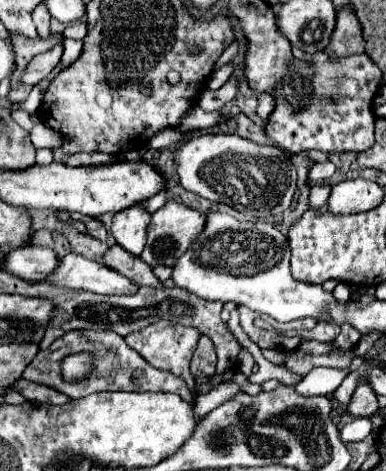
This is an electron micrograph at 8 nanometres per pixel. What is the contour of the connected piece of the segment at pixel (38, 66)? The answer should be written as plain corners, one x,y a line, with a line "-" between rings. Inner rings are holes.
57,45
55,49
37,55
35,59
31,59
31,63
27,63
27,69
25,69
25,75
21,77
21,81
25,85
37,85
43,77
47,77
53,71
53,67
59,63
61,55
63,55
63,45

